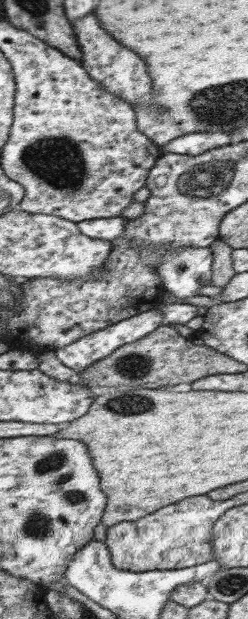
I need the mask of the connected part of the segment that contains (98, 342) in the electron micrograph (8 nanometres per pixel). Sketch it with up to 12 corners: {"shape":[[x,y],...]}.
{"shape":[[157,308],[53,350],[78,373],[163,324]]}

